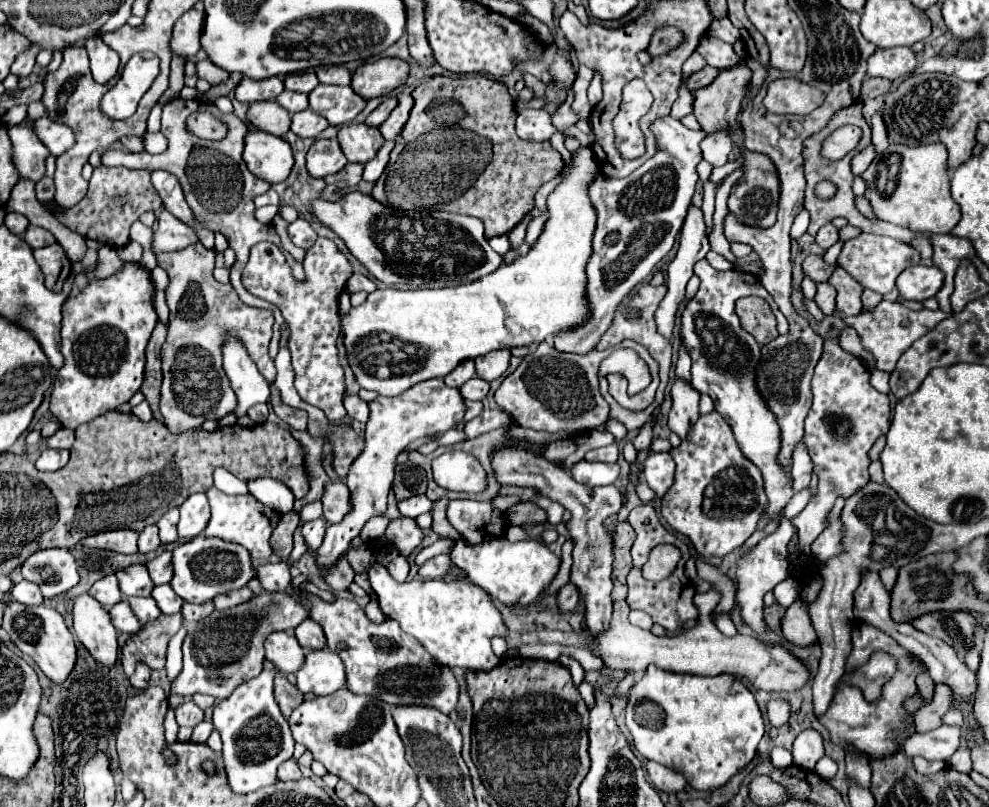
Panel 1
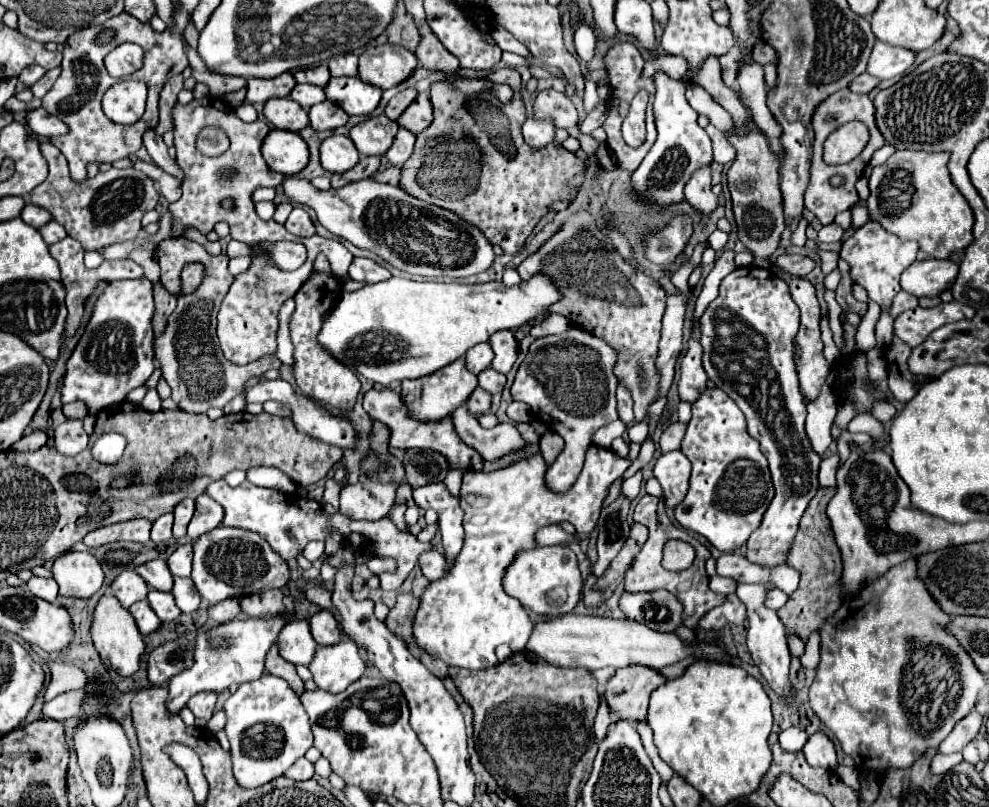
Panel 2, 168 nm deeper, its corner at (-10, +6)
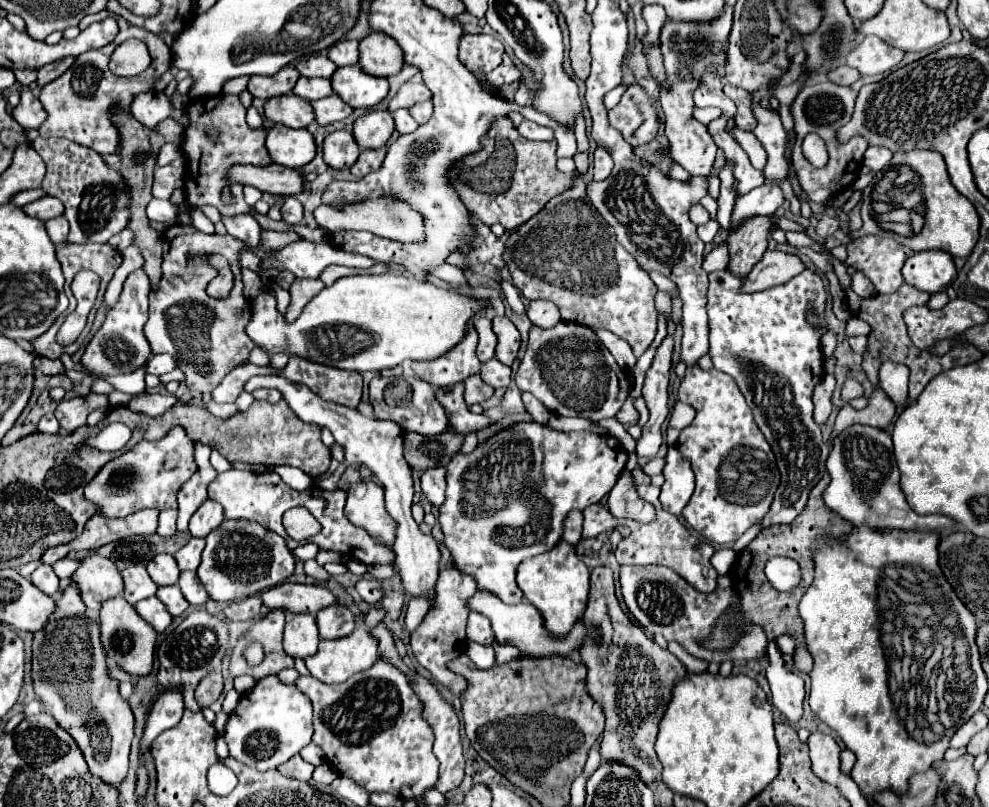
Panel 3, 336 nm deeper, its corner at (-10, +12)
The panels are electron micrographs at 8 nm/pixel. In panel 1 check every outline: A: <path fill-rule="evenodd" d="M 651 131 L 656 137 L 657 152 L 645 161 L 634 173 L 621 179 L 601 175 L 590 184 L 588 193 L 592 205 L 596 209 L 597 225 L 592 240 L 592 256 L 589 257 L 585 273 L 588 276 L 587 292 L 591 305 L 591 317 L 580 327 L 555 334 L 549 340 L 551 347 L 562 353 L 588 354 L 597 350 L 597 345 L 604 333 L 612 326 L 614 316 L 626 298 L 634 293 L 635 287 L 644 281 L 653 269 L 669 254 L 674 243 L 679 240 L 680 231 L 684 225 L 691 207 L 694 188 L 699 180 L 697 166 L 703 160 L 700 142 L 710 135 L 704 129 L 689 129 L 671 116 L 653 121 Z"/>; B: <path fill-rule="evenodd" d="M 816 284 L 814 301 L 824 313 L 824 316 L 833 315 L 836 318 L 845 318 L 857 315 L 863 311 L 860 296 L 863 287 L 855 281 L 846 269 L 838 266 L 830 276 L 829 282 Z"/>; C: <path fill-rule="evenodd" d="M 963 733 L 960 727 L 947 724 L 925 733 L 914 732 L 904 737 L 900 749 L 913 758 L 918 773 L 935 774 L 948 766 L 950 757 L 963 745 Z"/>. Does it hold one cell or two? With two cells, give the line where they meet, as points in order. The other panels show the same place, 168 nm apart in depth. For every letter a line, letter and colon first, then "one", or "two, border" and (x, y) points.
A: one
B: two, border (829, 282), (835, 290), (833, 314)
C: two, border (912, 757), (918, 755), (929, 760), (943, 760), (947, 763)

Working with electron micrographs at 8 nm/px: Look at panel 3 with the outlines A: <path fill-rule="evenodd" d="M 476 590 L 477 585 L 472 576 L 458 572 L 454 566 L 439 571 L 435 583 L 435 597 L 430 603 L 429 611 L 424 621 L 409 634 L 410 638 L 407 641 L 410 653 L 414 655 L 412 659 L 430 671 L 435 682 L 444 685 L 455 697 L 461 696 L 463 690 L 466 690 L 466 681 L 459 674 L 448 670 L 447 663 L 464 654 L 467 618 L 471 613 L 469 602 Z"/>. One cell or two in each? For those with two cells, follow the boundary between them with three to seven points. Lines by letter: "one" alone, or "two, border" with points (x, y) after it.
A: one

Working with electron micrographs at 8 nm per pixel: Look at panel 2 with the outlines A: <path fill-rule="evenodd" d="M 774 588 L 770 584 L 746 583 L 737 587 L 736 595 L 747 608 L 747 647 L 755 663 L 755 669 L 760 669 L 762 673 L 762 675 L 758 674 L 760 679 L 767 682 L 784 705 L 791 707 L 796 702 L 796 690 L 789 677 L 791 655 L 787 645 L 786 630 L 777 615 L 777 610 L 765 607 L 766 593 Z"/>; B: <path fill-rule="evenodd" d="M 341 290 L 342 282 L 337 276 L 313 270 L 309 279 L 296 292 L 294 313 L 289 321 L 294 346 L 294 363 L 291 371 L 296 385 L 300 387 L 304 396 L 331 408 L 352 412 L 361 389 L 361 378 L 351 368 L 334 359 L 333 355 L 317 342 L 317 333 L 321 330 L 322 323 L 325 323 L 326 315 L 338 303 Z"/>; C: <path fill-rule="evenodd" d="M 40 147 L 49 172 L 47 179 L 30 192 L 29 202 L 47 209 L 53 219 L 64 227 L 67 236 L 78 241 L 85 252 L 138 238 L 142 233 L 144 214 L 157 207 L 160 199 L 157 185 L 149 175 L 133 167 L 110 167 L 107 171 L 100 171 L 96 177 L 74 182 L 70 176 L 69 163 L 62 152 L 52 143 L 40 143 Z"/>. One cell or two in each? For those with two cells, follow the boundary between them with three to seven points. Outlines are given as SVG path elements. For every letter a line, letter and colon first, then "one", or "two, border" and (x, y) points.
A: one
B: one
C: one

